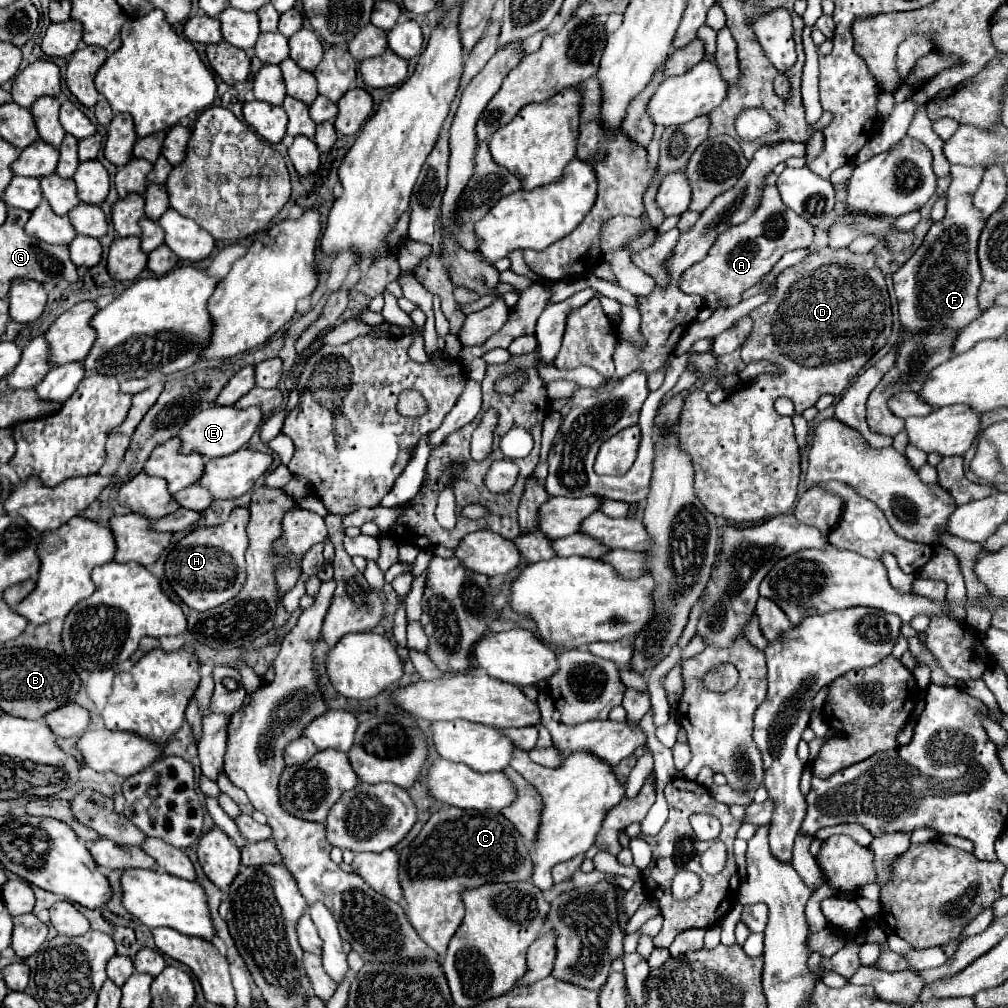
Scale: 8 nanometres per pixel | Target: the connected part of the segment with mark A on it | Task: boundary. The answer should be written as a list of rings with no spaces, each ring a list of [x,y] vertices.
[[[765,186],[761,204],[753,212],[753,216],[747,222],[731,226],[727,232],[723,232],[711,246],[709,254],[683,272],[679,288],[685,294],[701,296],[705,308],[711,310],[735,306],[741,302],[741,294],[757,284],[767,272],[771,272],[771,268],[781,260],[785,252],[809,248],[811,242],[813,226],[809,226],[807,220],[803,220],[783,204],[777,186]]]

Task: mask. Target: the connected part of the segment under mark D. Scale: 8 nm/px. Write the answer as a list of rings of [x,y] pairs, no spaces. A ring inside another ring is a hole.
[[[829,246],[813,248],[799,264],[785,268],[777,278],[775,294],[765,304],[751,310],[749,316],[753,318],[753,332],[741,348],[741,360],[745,364],[769,360],[771,364],[781,366],[783,372],[761,374],[719,404],[711,404],[703,390],[695,390],[685,400],[679,424],[679,448],[691,456],[695,468],[695,496],[711,514],[723,516],[733,524],[787,514],[797,498],[801,474],[799,444],[795,442],[791,418],[777,414],[773,402],[785,396],[795,404],[795,410],[803,414],[803,410],[813,406],[821,394],[841,396],[869,358],[885,346],[893,324],[885,276],[875,264],[875,254],[855,254],[849,248]]]

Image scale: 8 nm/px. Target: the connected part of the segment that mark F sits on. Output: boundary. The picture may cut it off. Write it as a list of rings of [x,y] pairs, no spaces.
[[[951,166],[949,204],[943,220],[933,222],[915,254],[893,274],[895,294],[899,300],[901,332],[923,334],[925,330],[959,332],[965,324],[981,314],[977,292],[981,286],[981,268],[977,260],[977,242],[985,226],[981,210],[973,206],[973,194],[983,178],[985,168]]]

